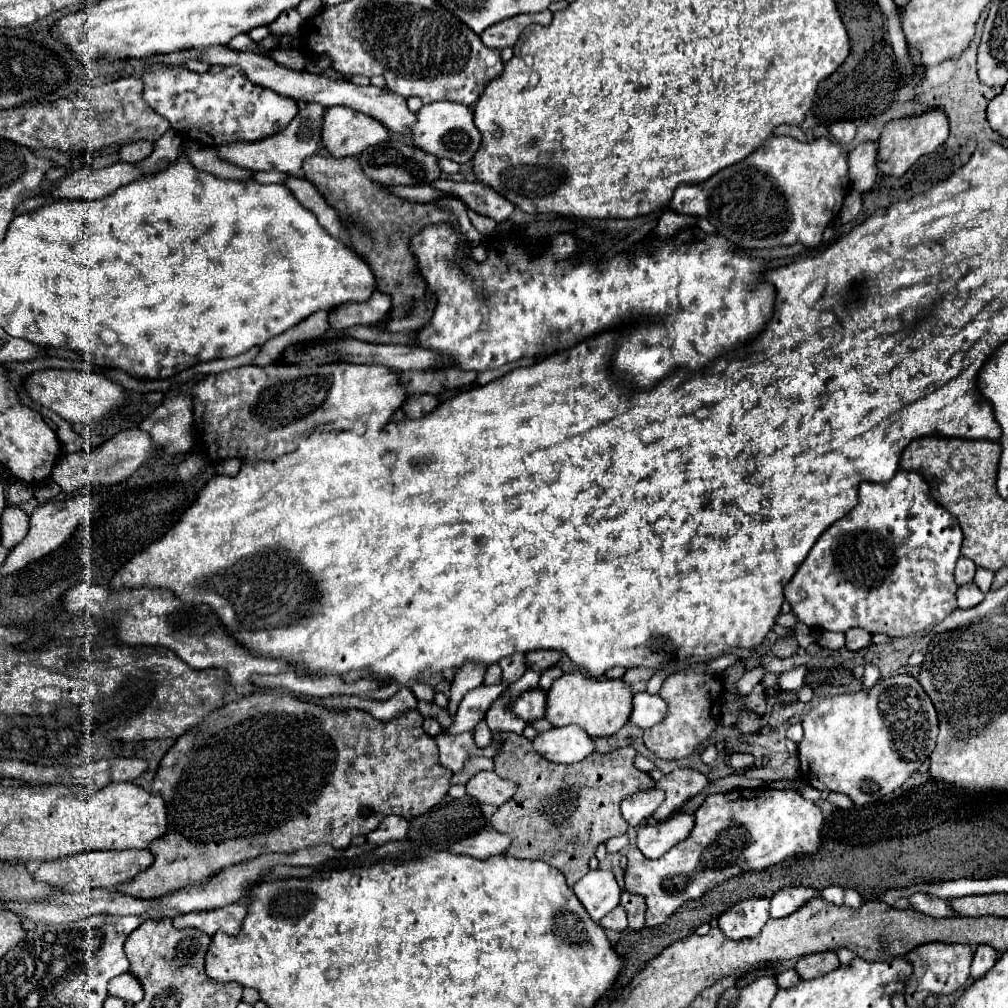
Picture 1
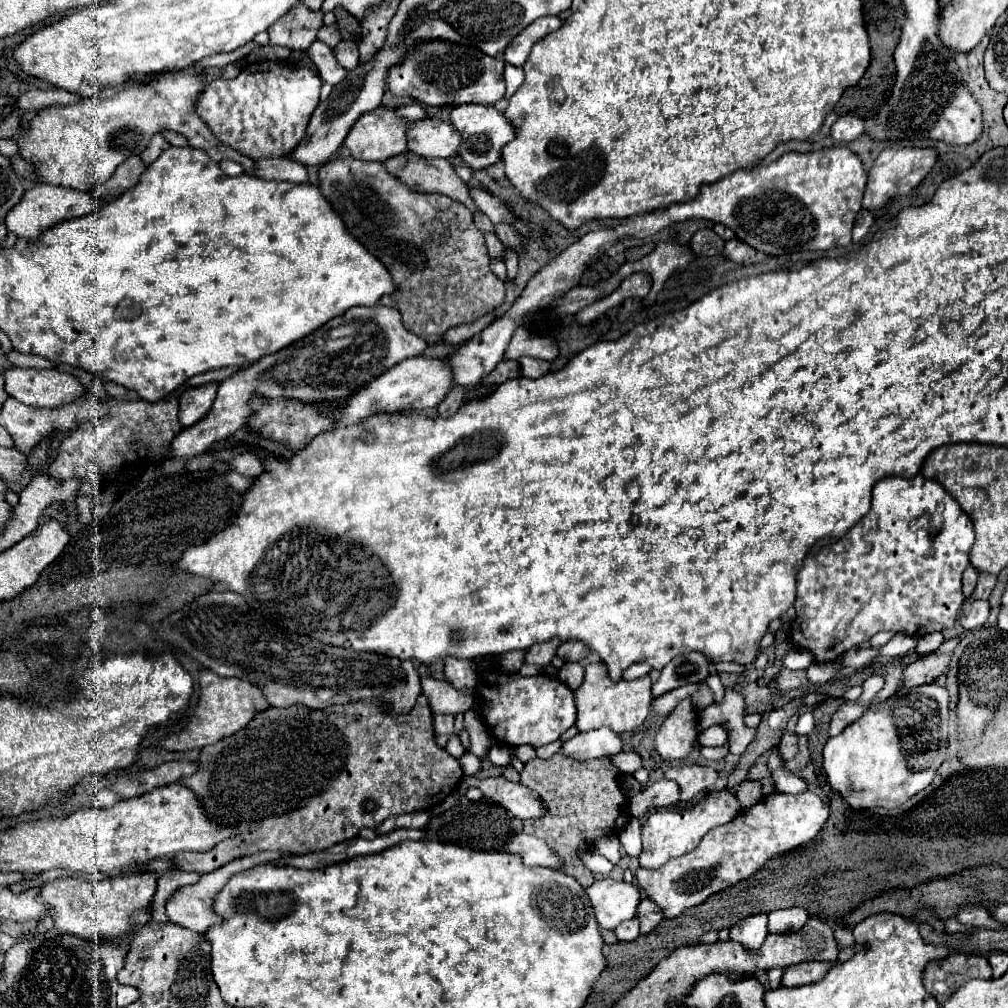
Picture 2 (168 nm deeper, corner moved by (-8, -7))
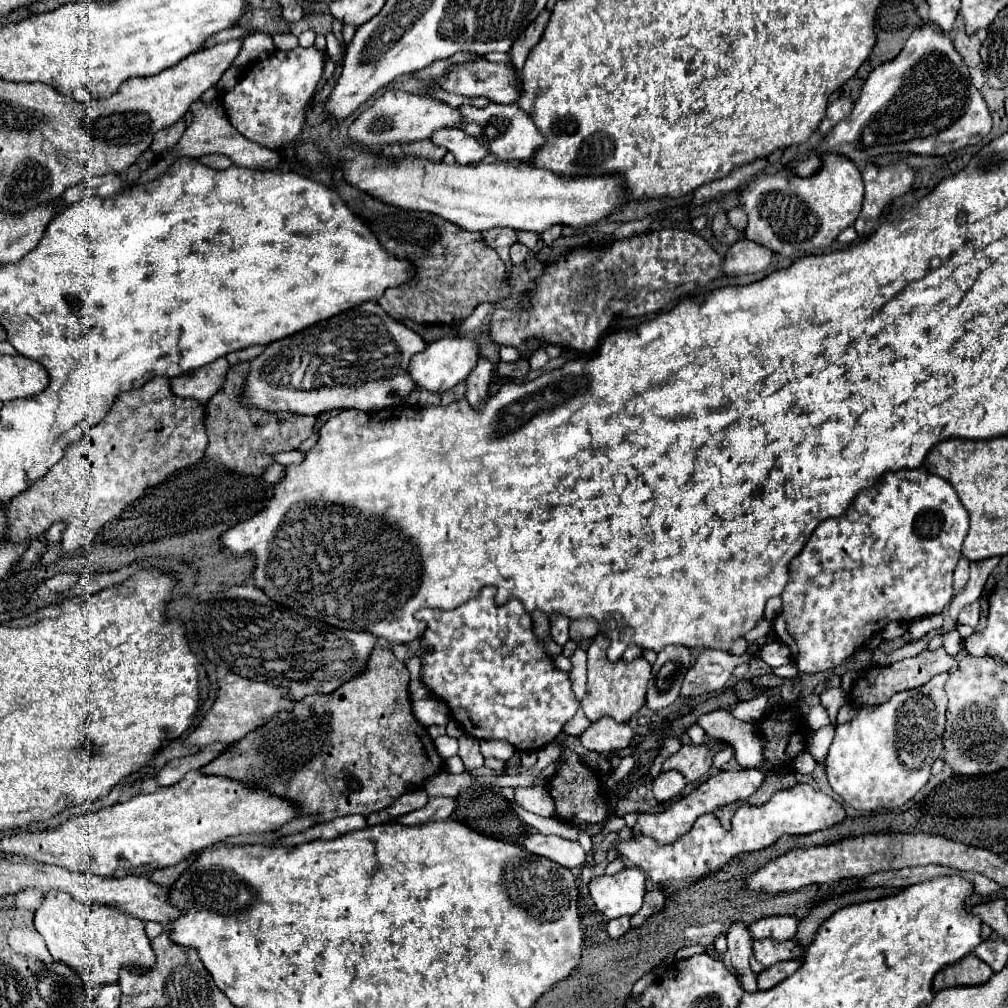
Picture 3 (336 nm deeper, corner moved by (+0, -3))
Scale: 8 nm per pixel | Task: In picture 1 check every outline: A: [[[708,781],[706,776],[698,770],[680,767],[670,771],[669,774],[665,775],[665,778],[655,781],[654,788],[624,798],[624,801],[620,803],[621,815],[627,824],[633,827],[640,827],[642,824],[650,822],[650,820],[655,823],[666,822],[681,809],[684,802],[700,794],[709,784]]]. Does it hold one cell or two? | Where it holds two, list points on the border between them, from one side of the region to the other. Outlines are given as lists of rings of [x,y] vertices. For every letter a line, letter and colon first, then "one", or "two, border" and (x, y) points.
A: two, border (655, 787), (664, 796), (650, 817), (651, 819)

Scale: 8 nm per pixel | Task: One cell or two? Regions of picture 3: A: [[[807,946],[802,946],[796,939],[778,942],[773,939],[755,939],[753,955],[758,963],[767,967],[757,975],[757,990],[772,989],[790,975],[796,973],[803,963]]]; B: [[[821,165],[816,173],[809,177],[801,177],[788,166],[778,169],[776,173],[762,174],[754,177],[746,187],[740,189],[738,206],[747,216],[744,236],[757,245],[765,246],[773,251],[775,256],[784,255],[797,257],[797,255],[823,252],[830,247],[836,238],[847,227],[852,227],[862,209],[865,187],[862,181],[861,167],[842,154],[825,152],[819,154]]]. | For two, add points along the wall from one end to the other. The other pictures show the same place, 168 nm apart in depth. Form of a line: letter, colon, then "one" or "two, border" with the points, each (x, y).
A: two, border (801, 959), (779, 960), (767, 967)
B: one

